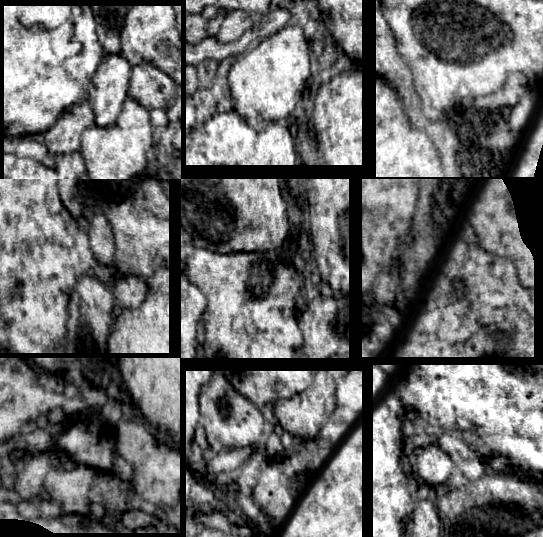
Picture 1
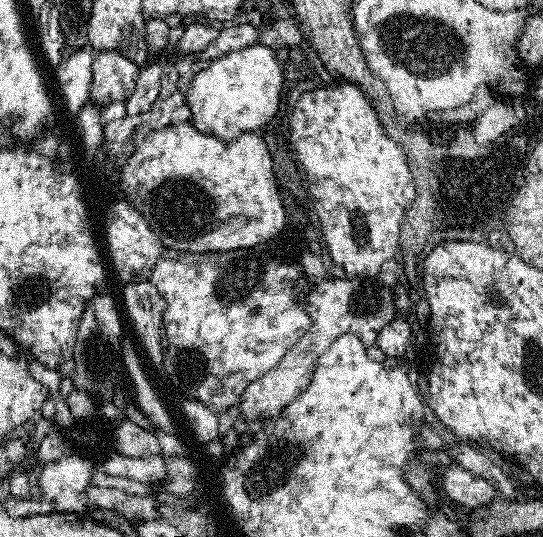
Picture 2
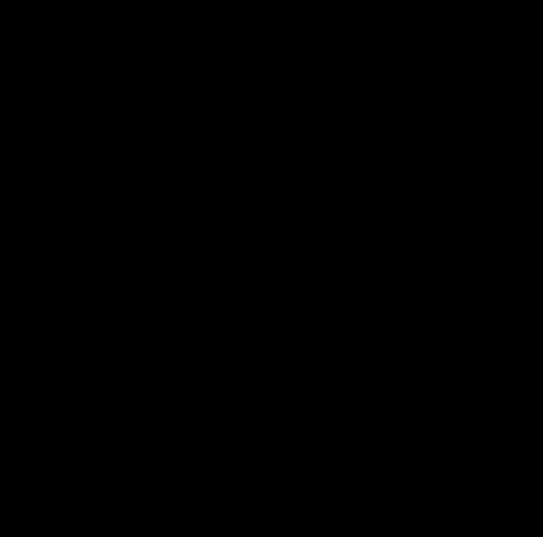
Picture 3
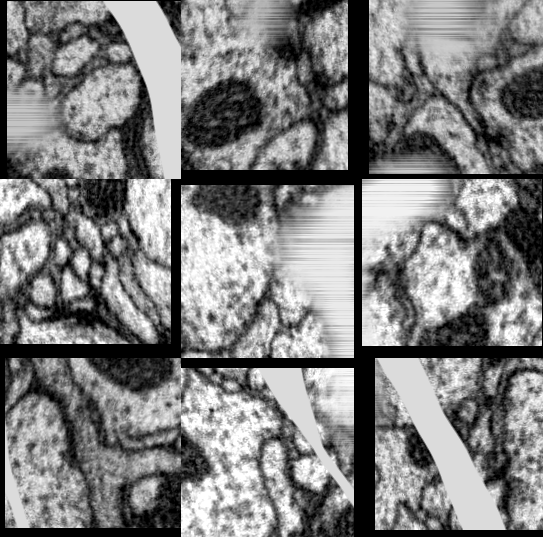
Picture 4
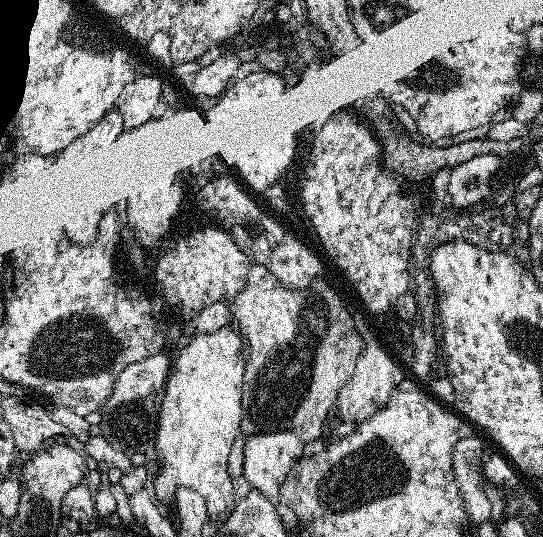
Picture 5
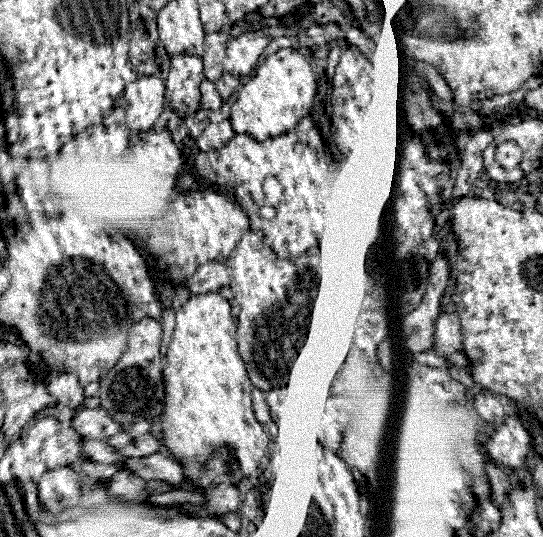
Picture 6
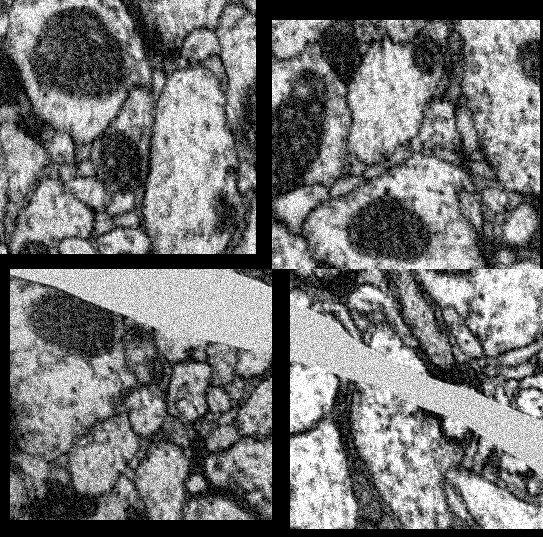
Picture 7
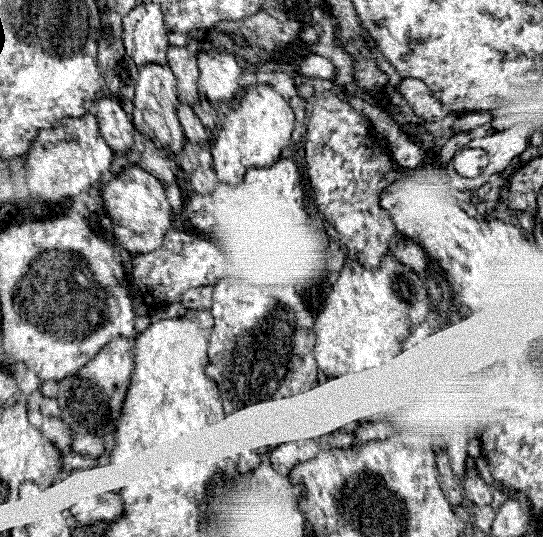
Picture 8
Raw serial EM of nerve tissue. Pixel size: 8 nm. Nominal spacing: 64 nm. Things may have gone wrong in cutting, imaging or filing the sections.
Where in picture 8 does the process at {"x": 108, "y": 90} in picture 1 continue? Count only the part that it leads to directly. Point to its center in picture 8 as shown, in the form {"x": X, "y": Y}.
{"x": 116, "y": 123}

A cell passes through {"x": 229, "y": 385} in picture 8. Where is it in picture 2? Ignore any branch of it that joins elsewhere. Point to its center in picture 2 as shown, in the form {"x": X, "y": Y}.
{"x": 221, "y": 332}

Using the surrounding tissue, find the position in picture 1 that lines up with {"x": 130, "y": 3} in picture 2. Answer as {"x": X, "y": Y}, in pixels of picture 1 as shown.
{"x": 164, "y": 18}

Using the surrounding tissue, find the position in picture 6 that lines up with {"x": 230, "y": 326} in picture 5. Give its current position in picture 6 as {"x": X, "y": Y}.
{"x": 221, "y": 287}

